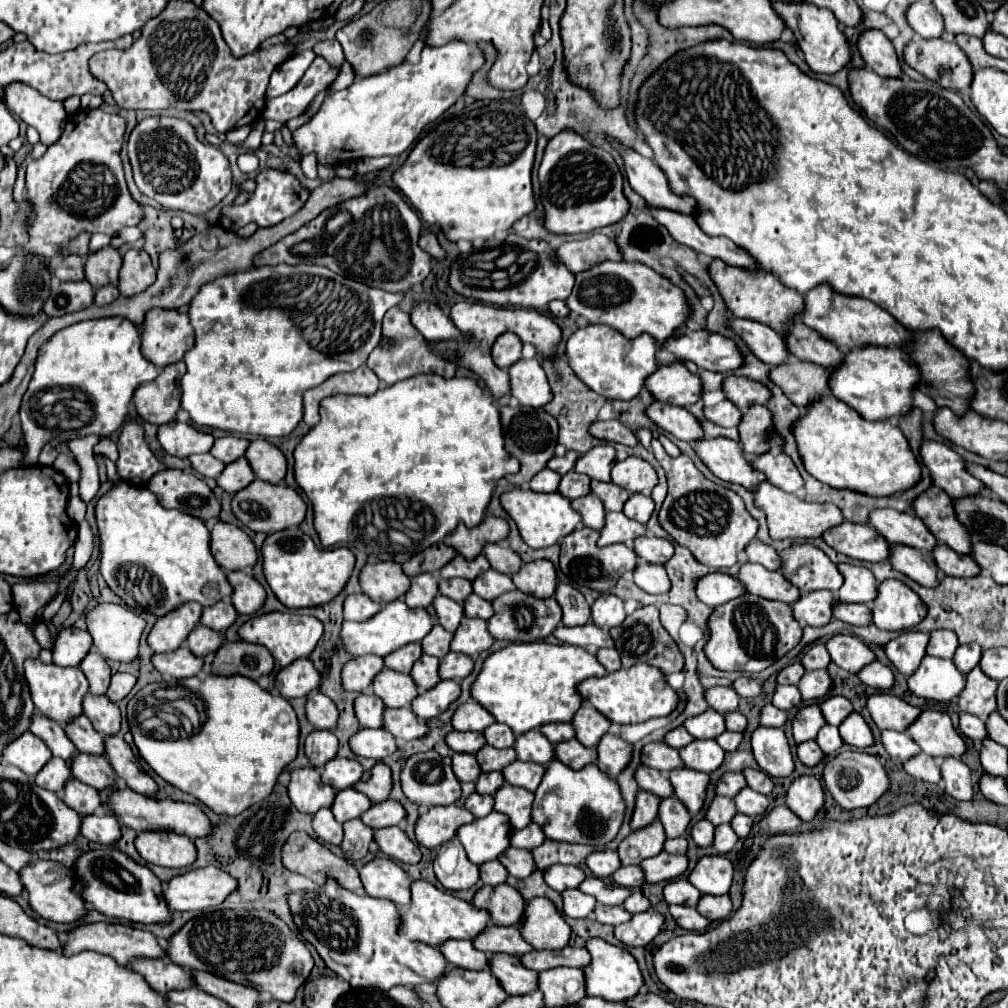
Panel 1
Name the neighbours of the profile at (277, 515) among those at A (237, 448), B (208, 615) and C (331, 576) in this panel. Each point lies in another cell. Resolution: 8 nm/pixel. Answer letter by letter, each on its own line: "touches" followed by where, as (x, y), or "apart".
A: apart
B: apart
C: touches (283, 529)

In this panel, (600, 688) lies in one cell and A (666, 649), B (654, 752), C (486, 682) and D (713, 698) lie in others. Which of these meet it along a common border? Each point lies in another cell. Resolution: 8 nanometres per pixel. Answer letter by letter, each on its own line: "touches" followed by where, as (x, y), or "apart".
A: touches (647, 664)
B: apart
C: touches (584, 680)
D: apart

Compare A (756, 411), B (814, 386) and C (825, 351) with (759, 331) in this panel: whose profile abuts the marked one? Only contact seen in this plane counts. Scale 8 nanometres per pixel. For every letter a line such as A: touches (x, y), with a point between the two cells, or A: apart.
A: apart
B: touches (780, 362)
C: touches (785, 345)

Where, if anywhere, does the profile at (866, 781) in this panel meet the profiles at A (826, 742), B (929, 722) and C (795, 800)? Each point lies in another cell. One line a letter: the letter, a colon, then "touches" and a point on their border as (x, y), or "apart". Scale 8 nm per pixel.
A: touches (833, 753)
B: apart
C: touches (822, 785)

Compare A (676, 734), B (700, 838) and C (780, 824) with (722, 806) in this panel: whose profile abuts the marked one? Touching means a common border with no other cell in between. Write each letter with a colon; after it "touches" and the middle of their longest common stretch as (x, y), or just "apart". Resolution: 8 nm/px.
A: apart
B: touches (710, 821)
C: apart

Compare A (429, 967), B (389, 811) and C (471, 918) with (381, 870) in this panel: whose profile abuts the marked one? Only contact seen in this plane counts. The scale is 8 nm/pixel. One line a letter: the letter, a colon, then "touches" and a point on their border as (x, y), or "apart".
A: touches (383, 898)
B: apart
C: touches (410, 896)

